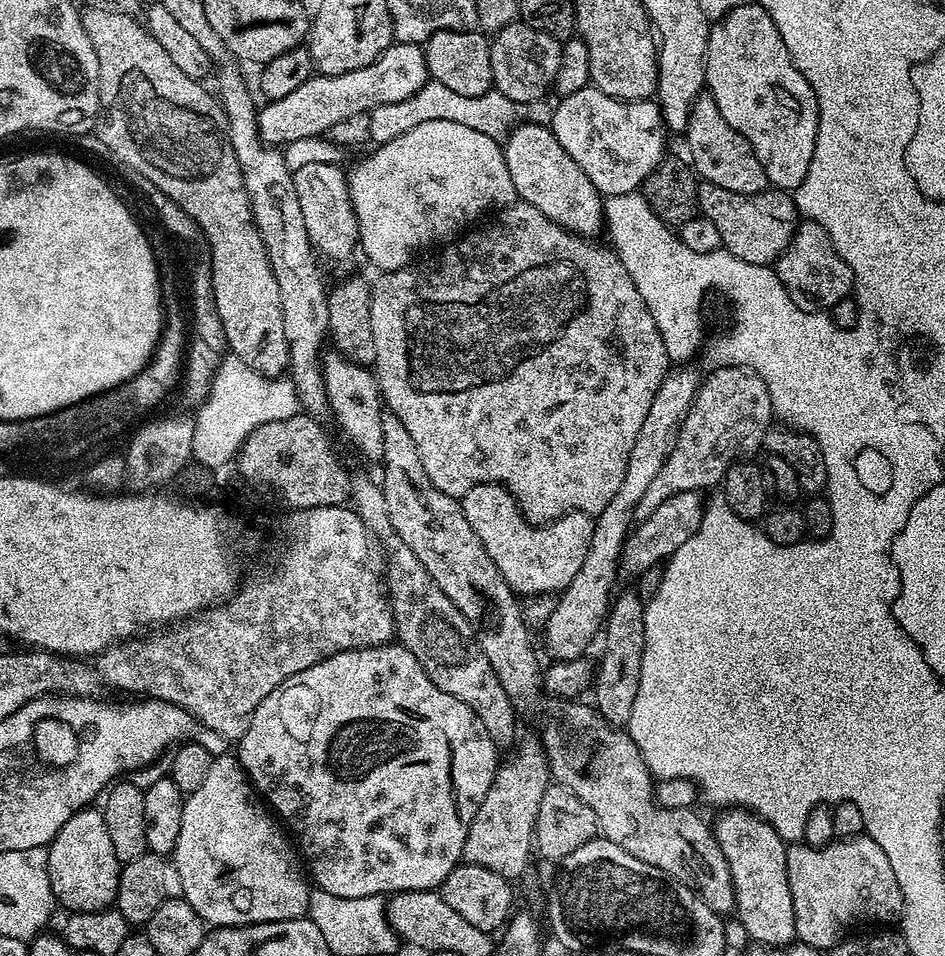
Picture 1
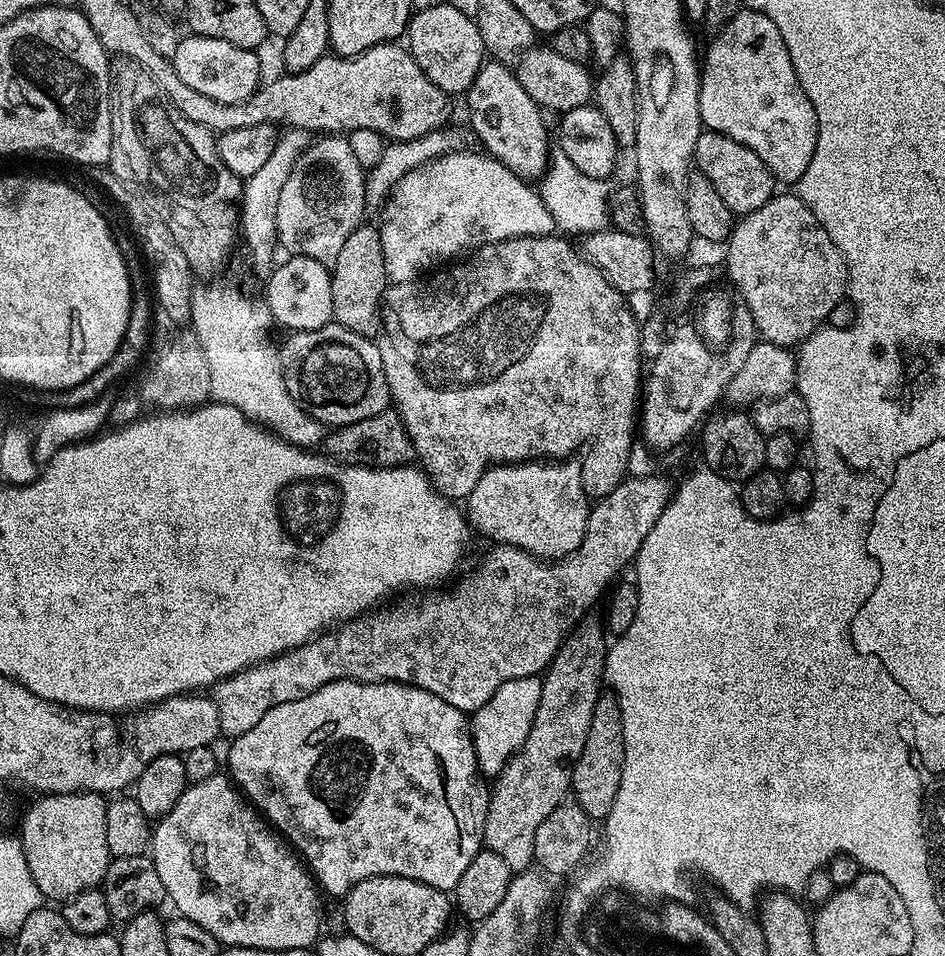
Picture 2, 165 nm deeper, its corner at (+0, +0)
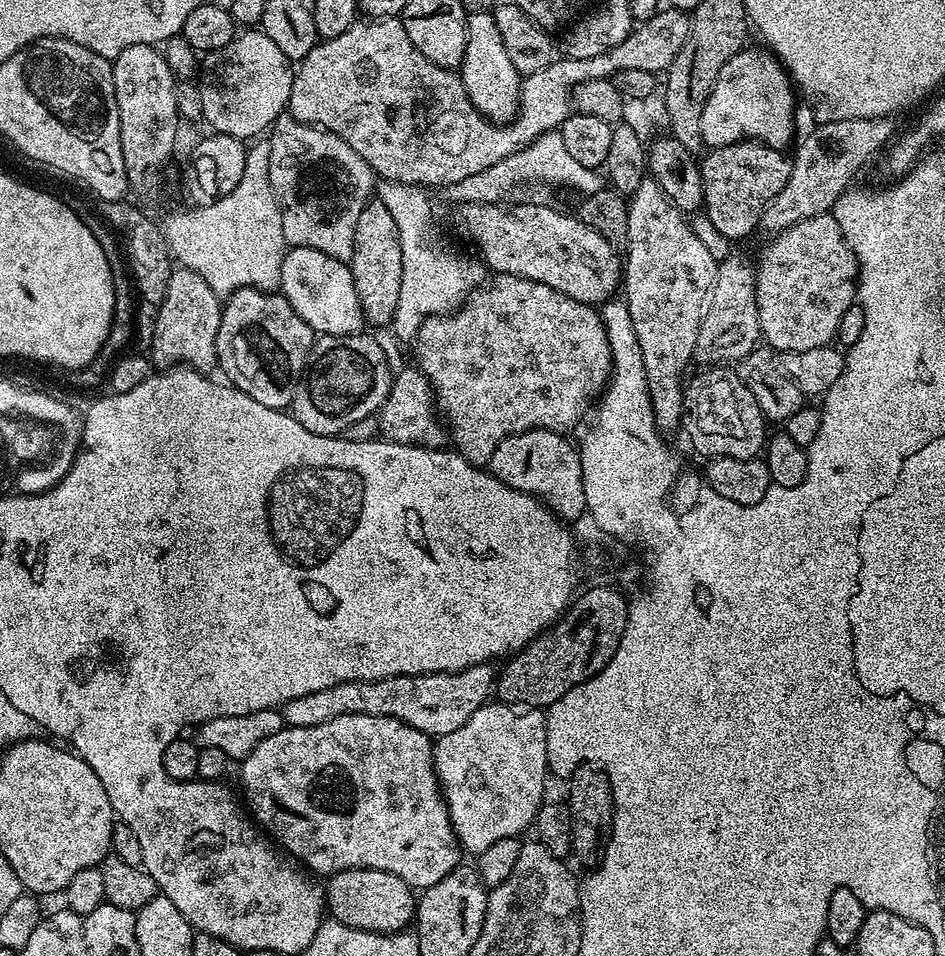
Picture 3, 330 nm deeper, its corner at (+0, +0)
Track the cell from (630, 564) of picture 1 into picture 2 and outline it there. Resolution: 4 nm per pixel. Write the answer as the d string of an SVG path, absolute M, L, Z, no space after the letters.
M591 618L585 619L561 644L559 652L543 673L542 698L538 702L538 710L532 720L530 734L526 734L526 742L522 747L512 753L491 789L488 813L484 823L484 844L487 851L498 854L498 858L502 858L502 862L506 862L506 866L510 866L513 873L523 872L533 867L536 859L534 834L538 834L538 826L542 826L545 818L559 804L569 799L572 771L578 762L578 754L582 754L582 746L586 746L586 734L590 731L590 718L594 718L594 706L602 695L600 684L602 688L606 628L601 621L600 624Z

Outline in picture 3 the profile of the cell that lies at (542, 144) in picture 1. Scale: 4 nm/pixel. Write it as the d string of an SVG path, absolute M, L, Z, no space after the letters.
M472 10L466 22L466 54L458 69L461 82L466 86L470 102L487 120L494 124L510 124L520 110L520 72L514 70L514 62L506 55L498 22L491 11Z

